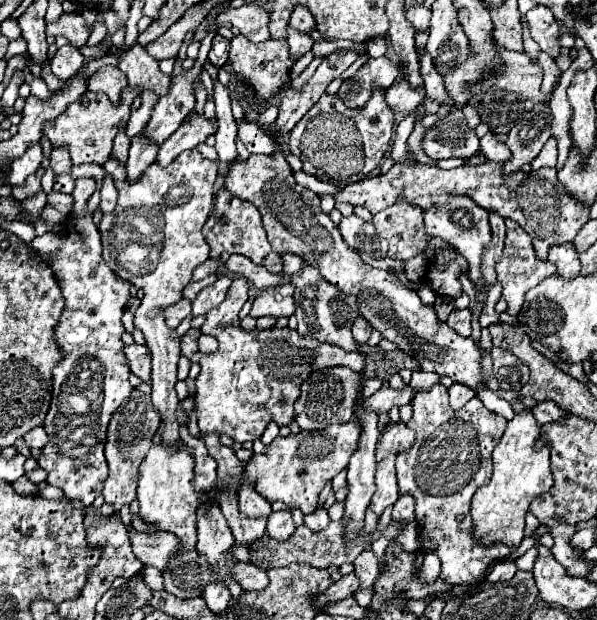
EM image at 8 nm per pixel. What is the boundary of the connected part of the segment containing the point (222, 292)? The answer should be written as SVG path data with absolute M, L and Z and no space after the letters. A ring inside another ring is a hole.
M220 276L214 286L208 286L204 290L200 290L196 300L192 302L192 316L200 316L200 314L206 314L212 308L216 308L222 302L222 298L226 296L226 290L228 290L230 282L232 282L232 278Z

